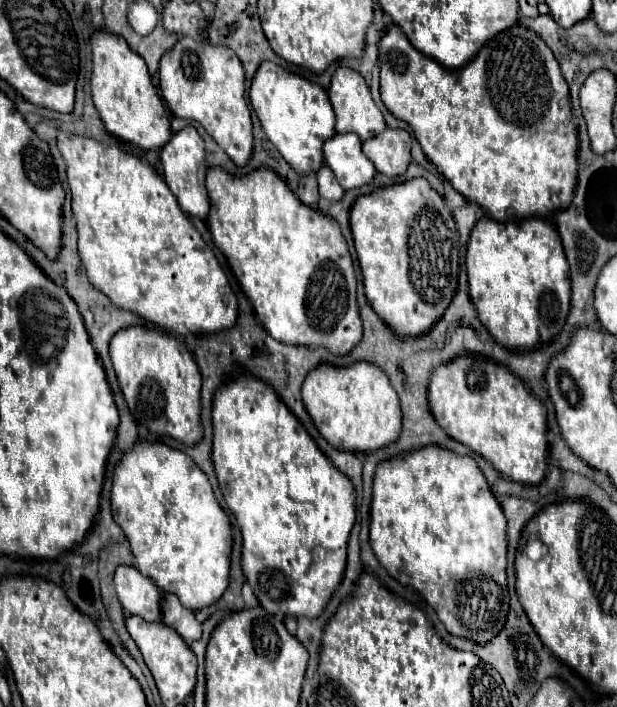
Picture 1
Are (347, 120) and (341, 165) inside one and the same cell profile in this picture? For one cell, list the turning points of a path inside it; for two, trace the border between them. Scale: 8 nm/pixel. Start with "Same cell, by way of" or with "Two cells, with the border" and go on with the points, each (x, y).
Two cells, with the border (336, 133), (356, 134), (357, 138), (360, 138), (363, 142)

